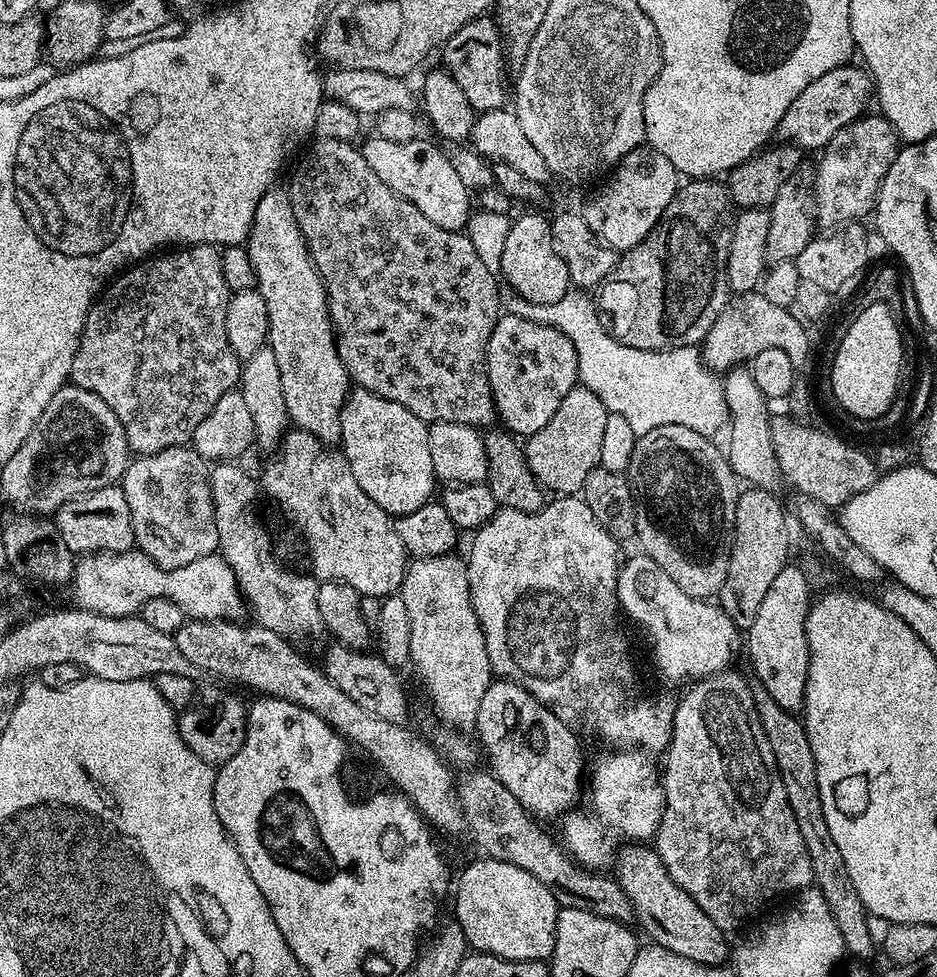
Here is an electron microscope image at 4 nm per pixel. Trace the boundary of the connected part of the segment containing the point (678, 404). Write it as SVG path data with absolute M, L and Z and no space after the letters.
M570 290L565 296L558 298L558 302L539 305L538 312L541 324L556 328L562 334L566 334L570 342L574 342L574 350L578 354L579 383L594 390L594 394L602 398L609 413L626 418L636 437L654 430L654 426L673 424L690 426L690 430L698 430L698 434L712 438L717 435L715 432L720 427L723 429L729 423L724 381L705 364L699 347L668 348L665 352L647 352L620 344L605 328L604 321L600 319L594 307L593 297L584 290Z

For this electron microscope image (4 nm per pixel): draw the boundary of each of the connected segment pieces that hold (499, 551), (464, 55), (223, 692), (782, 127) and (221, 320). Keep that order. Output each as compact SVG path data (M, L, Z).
M564 494L559 498L553 499L553 502L545 503L544 507L538 512L519 512L513 508L500 508L496 515L491 520L481 526L481 528L475 529L474 535L476 536L472 540L472 549L469 550L468 556L466 555L466 563L468 566L468 585L470 586L470 598L472 599L472 605L474 606L474 614L478 618L480 623L480 629L482 634L486 638L486 654L490 654L490 662L492 663L493 673L497 677L507 678L513 680L515 684L521 684L527 692L534 694L534 698L539 700L541 704L548 707L552 713L564 723L569 730L579 734L581 737L589 736L592 740L601 740L604 744L616 744L612 746L623 746L628 750L643 750L645 753L653 754L652 752L663 753L667 749L669 742L672 740L672 719L676 713L677 701L671 700L668 696L647 696L646 693L640 692L640 680L636 677L636 664L632 661L632 656L628 653L628 640L624 637L624 632L620 629L620 620L622 621L622 613L620 610L620 603L616 597L616 579L620 573L620 566L622 563L622 555L620 556L621 545L610 534L606 534L606 530L602 530L602 522L598 522L598 518L594 518L594 514L590 511L590 506L586 506L586 502L576 494Z
M485 14L481 16L480 19L471 20L466 26L459 28L457 32L442 45L442 53L443 52L445 60L443 63L446 65L447 71L452 73L452 77L458 82L458 86L462 86L462 94L466 94L466 102L470 102L470 106L475 108L477 113L492 112L495 108L505 107L504 80L500 77L500 64L502 68L504 46L500 30L496 27L496 21L491 15Z
M201 687L191 706L179 713L178 723L182 742L186 742L186 746L198 754L198 758L219 766L230 762L230 758L242 750L248 729L248 710L245 701L240 701L234 693L224 688Z
M855 64L835 67L827 74L822 74L814 82L810 82L805 90L787 107L782 120L776 127L775 135L783 143L799 147L805 151L822 150L830 138L852 120L857 120L866 111L868 100L871 101L874 85L867 71Z
M194 244L169 251L167 254L156 254L151 258L145 258L133 263L127 270L121 271L105 287L102 295L88 311L88 317L80 335L80 345L74 354L70 380L75 387L90 390L90 394L98 394L98 398L102 398L102 402L106 402L106 406L110 406L110 410L118 414L118 422L122 422L126 430L128 447L136 456L149 456L167 448L187 445L192 439L194 430L198 430L202 418L206 418L210 410L214 410L214 402L218 402L222 394L233 391L239 385L242 361L234 354L234 350L230 350L230 338L226 338L226 306L230 291L223 280L220 257L221 253L213 245Z

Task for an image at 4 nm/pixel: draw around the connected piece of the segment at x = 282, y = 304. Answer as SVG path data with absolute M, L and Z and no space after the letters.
M274 186L266 194L262 194L262 202L258 202L258 210L254 210L254 222L248 231L246 249L249 254L253 273L256 276L255 289L262 294L266 302L266 314L268 315L268 343L267 347L274 350L274 358L278 358L278 374L282 374L282 398L286 398L286 410L289 421L295 427L304 432L309 432L314 438L320 440L325 446L336 446L340 442L340 411L348 398L350 381L346 366L342 366L342 358L336 349L336 334L332 331L332 320L328 317L328 295L324 289L318 270L312 265L312 259L308 257L308 247L302 238L302 230L298 230L298 218L294 218L294 210L290 206L290 198L283 187Z

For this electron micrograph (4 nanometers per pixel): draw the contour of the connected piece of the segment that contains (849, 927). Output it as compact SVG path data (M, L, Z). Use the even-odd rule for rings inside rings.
M761 686L753 687L752 697L758 710L758 718L762 722L762 730L770 742L770 750L773 750L779 773L782 774L790 810L794 813L794 820L798 823L798 830L801 831L807 854L810 855L813 883L823 894L831 914L834 915L839 932L842 934L845 951L850 956L852 954L858 958L868 958L876 951L870 930L866 927L869 915L864 903L858 898L854 884L850 882L846 862L843 861L842 854L839 853L838 846L835 845L834 838L826 827L821 795L818 794L817 767L814 763L813 750L810 748L810 738L804 732L803 723L791 711L783 709L766 689Z

